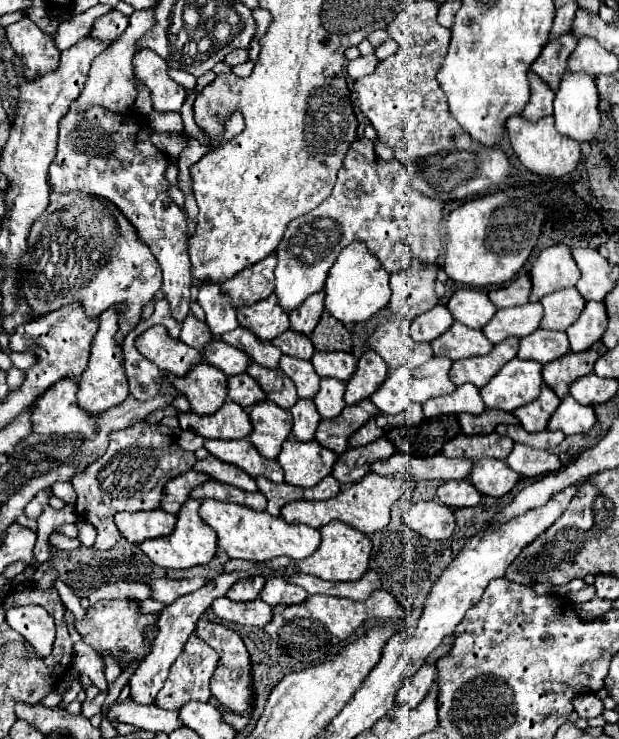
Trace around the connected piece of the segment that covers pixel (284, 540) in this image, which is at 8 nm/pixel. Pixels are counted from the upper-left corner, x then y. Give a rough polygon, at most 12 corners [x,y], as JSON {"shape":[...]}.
{"shape":[[216,499],[200,519],[236,559],[304,559],[320,531]]}

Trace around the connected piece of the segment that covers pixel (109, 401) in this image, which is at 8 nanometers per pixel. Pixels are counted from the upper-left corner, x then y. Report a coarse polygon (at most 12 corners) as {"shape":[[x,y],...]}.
{"shape":[[122,307],[100,315],[78,405],[92,415],[130,395],[116,341]]}

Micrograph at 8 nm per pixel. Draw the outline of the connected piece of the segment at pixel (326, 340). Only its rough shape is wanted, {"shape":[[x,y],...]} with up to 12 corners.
{"shape":[[328,313],[310,339],[318,351],[350,351],[350,331]]}

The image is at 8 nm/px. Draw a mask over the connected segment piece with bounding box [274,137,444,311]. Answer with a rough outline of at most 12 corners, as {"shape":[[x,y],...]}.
{"shape":[[350,143],[328,199],[278,249],[286,311],[364,241],[388,273],[442,251],[444,201],[398,159]]}

